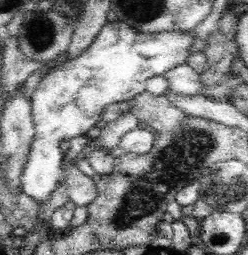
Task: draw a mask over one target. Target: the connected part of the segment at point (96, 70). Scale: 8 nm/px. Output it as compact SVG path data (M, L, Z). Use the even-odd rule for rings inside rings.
M122 21L107 22L79 56L58 64L43 76L32 94L34 139L26 156L21 189L37 203L46 201L62 180L64 153L59 144L82 136L102 120L105 106L135 98L146 91L146 81L186 62L195 33L167 31L149 34Z

